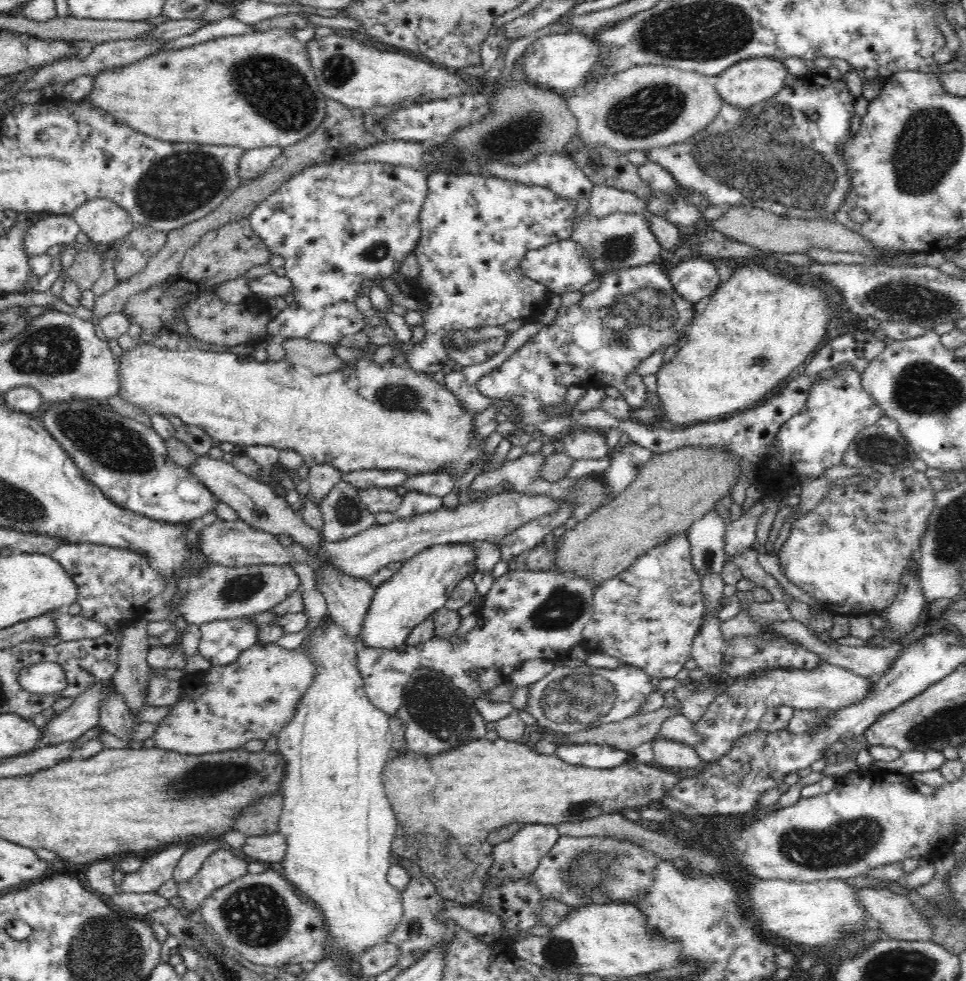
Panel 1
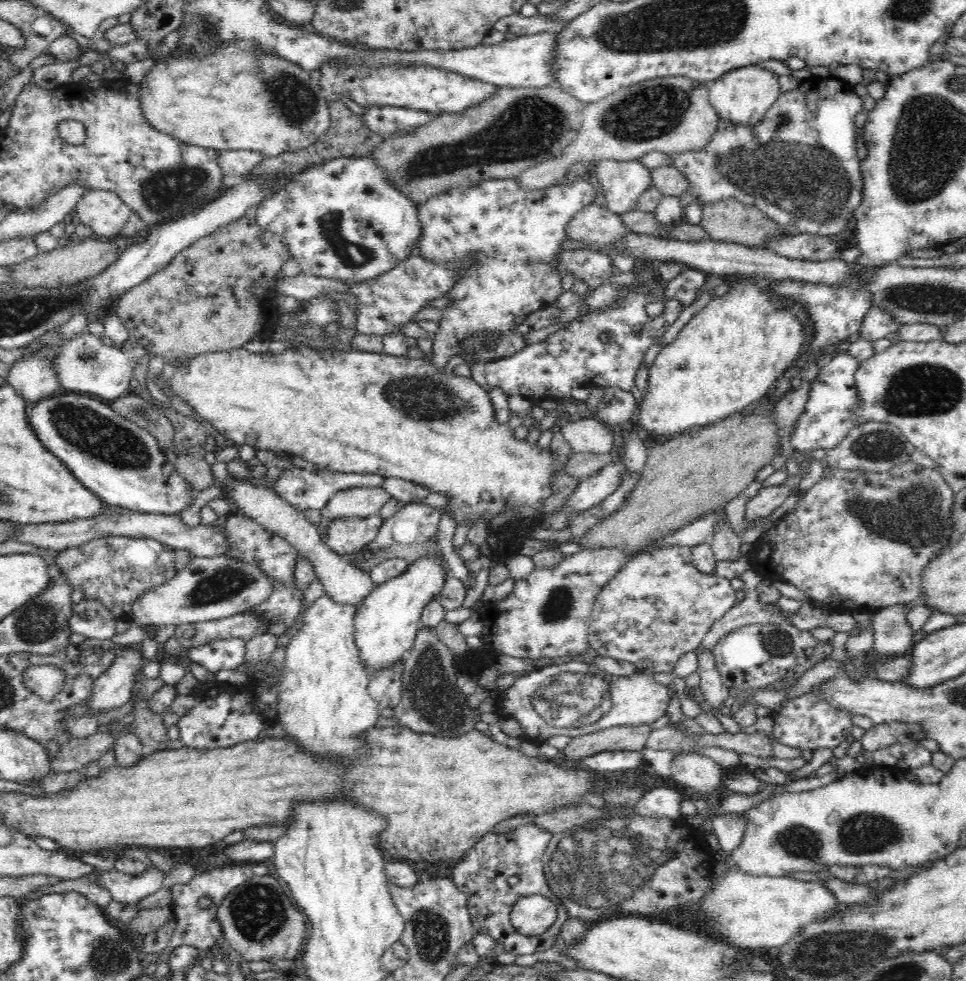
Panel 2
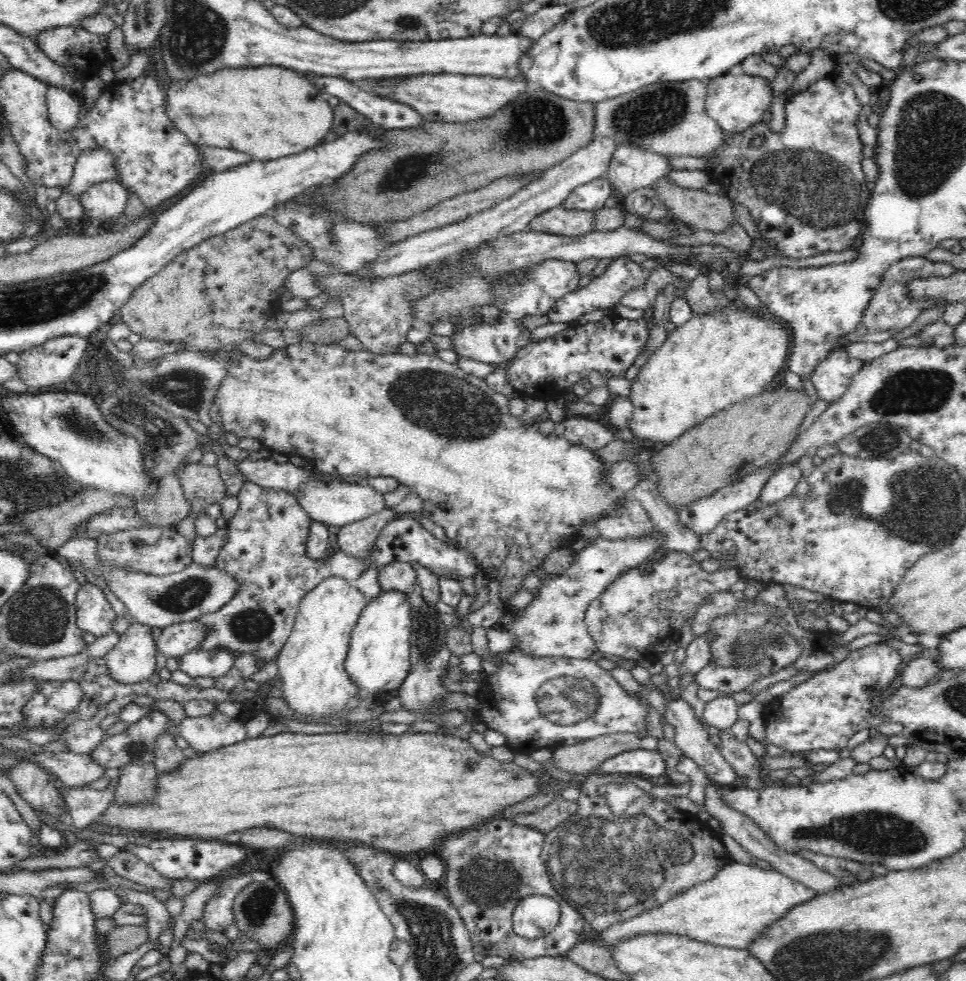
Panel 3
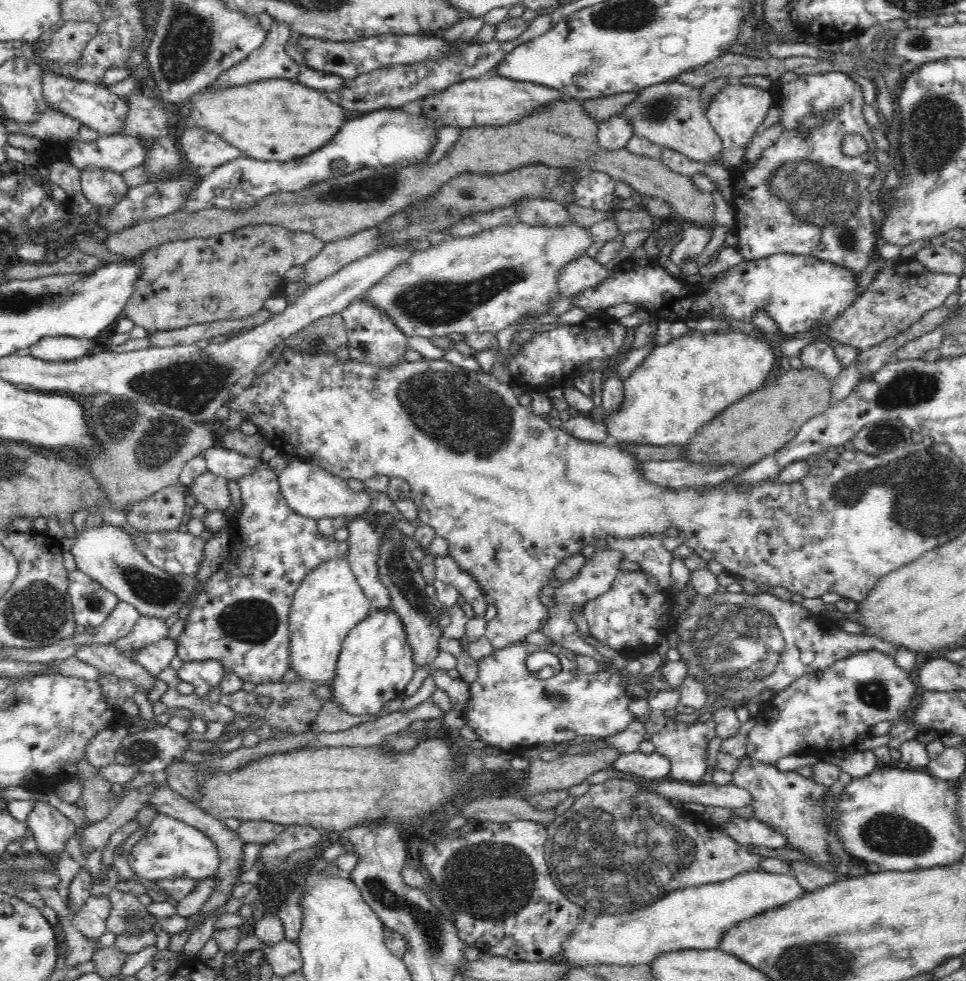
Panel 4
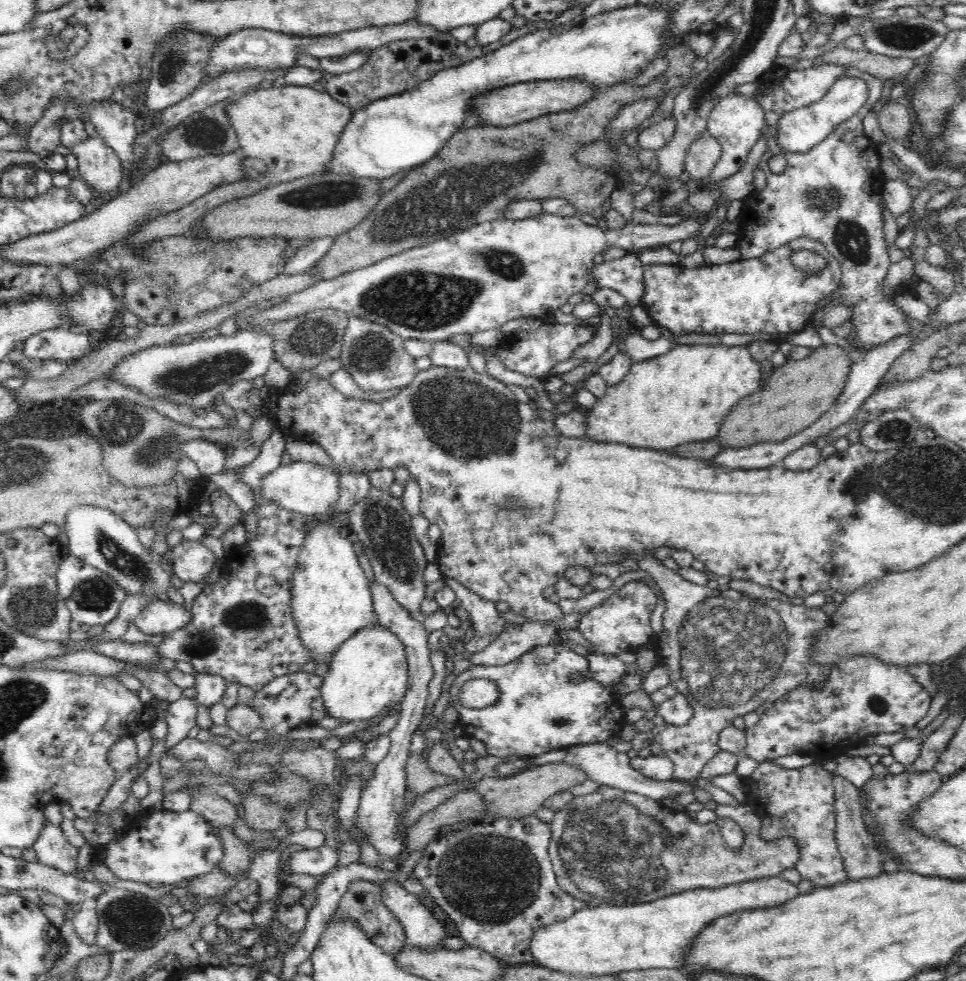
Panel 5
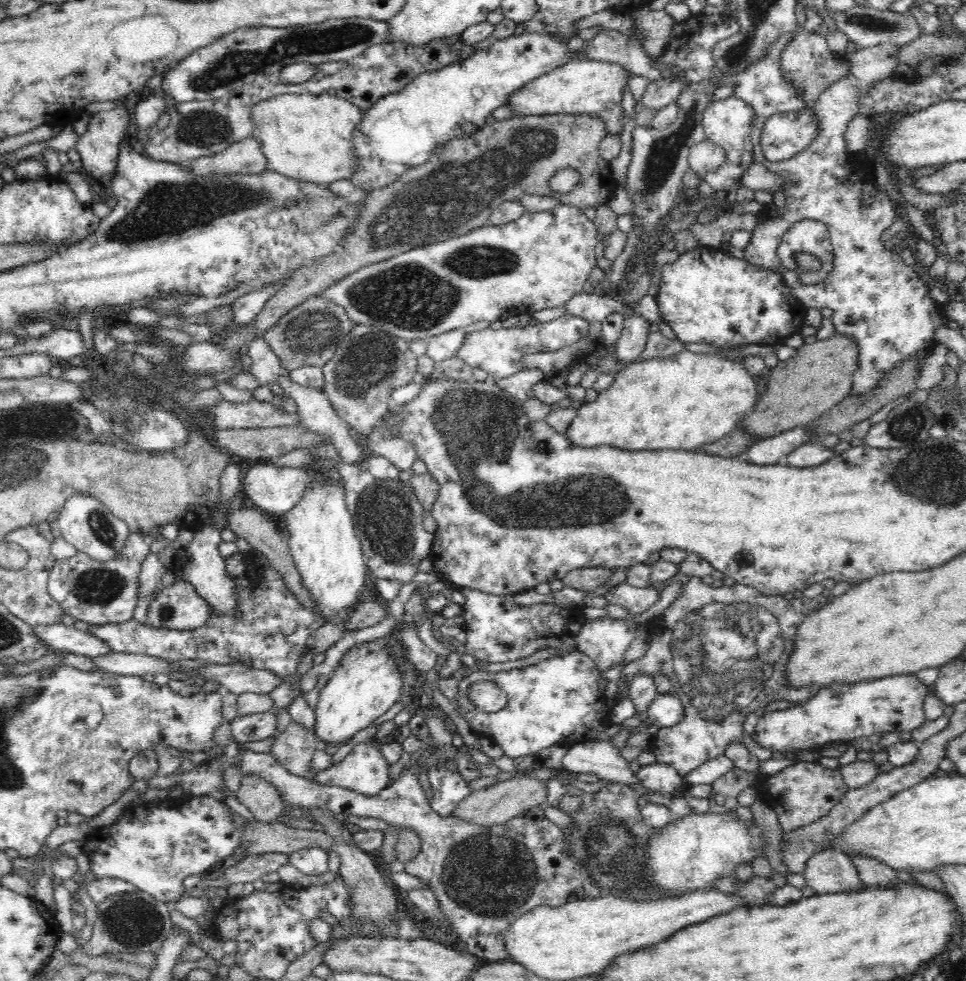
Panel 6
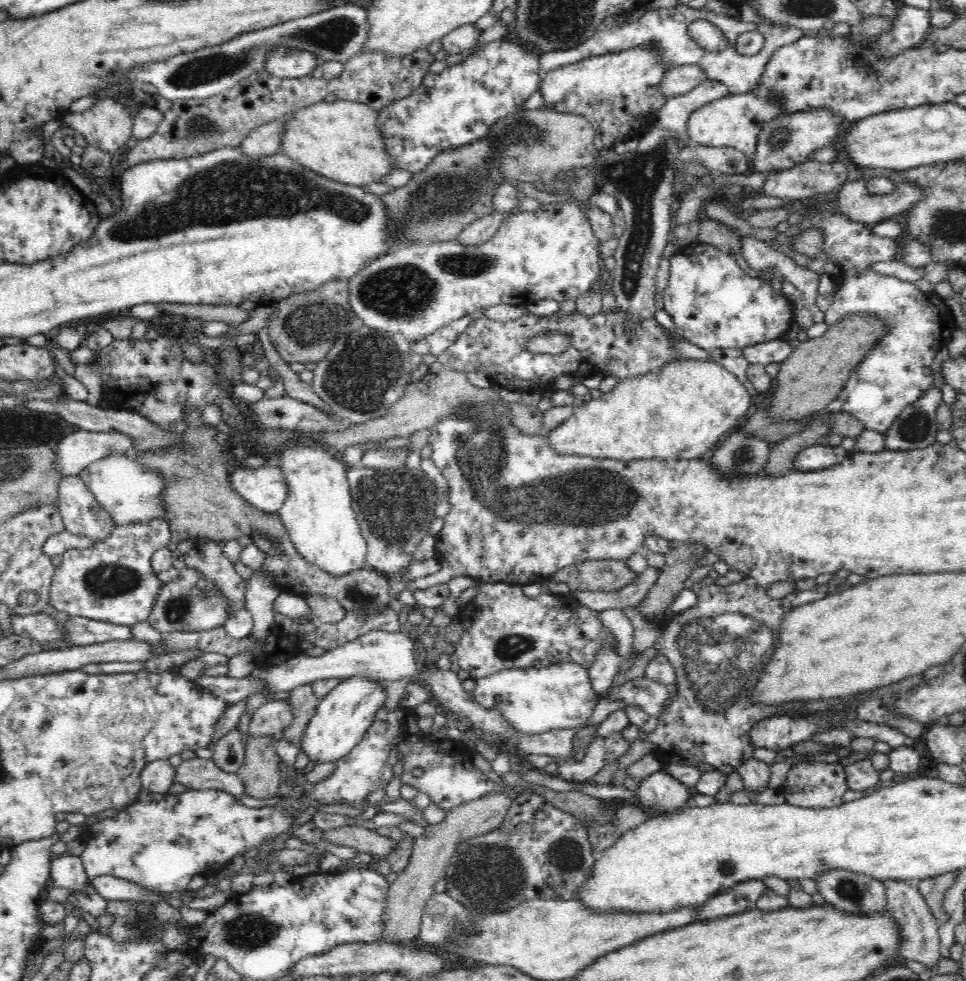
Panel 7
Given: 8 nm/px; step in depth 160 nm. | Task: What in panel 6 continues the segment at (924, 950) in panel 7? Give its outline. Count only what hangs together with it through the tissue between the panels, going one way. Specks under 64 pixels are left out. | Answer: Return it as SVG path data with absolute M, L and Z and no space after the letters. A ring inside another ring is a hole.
M856 853L849 859L859 872L860 880L867 886L895 887L901 881L894 869L874 857Z

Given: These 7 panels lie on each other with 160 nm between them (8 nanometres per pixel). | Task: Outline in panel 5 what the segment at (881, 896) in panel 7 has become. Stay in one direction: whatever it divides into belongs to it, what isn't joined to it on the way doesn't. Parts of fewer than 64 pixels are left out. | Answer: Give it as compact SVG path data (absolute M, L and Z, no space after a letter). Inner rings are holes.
M766 761L761 762L750 776L743 777L743 783L747 788L746 805L756 814L761 837L767 841L786 836L797 840L800 858L795 867L802 879L811 880L815 887L829 887L849 878L835 839L835 791L832 772L826 771L823 764L817 762L786 769L773 761Z

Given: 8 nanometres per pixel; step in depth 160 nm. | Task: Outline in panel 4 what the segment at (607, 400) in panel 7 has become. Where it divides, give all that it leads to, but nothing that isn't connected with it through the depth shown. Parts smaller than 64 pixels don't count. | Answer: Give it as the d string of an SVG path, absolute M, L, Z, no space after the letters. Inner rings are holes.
M734 329L728 334L712 332L702 334L698 330L692 330L685 336L654 347L644 362L624 380L622 406L603 420L608 435L614 437L615 442L618 443L663 447L685 445L694 437L696 430L702 424L710 422L714 416L731 404L742 400L747 394L760 389L768 378L770 370L774 368L774 362L776 362L774 346L764 336L758 334L746 336Z

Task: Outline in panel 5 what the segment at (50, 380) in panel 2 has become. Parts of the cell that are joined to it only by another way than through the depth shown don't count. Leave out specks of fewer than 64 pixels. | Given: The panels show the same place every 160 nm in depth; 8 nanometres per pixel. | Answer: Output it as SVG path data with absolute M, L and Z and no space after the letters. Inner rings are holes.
M70 329L46 330L24 341L22 353L30 358L74 362L90 352L88 336Z

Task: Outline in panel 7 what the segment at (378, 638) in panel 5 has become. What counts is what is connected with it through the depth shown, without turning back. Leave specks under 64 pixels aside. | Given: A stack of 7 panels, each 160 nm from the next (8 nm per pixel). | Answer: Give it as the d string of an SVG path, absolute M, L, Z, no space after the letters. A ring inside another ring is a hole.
M360 676L342 679L318 704L303 736L301 750L307 754L309 760L316 760L316 764L338 762L362 741L374 723L376 712L383 708L386 699L387 693L378 681Z

